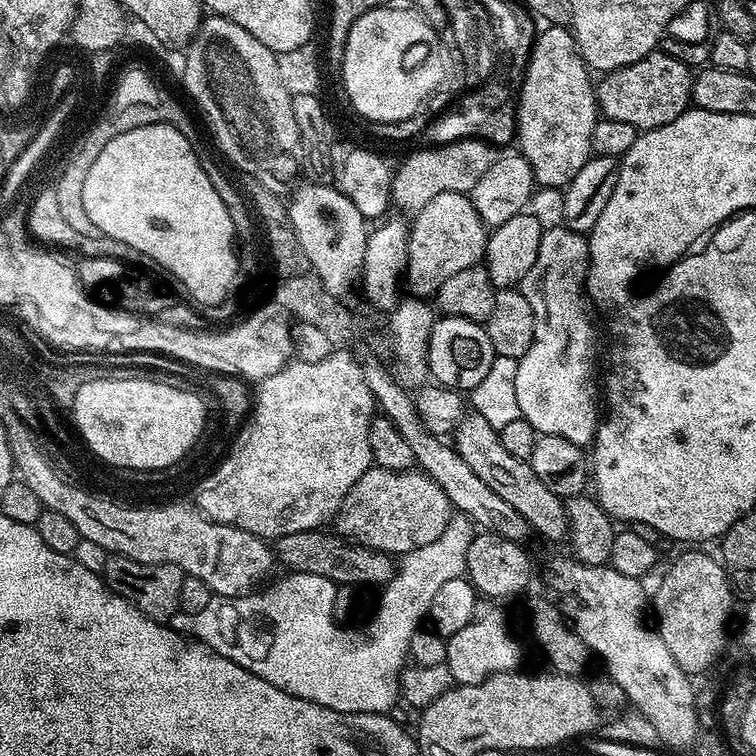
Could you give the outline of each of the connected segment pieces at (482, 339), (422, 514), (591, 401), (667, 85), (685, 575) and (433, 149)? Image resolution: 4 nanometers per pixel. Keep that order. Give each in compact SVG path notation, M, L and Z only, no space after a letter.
M444 316L437 319L432 327L428 343L428 371L437 385L457 390L476 388L489 373L496 356L483 323L457 316Z
M375 466L368 468L358 482L344 495L342 506L334 517L335 535L344 537L354 544L361 544L367 548L373 548L376 552L387 552L393 557L403 557L405 552L418 550L418 546L430 546L442 530L451 522L454 509L442 487L432 480L427 473L421 470L409 470L407 472L395 472Z
M567 226L544 228L542 242L538 246L538 258L530 268L530 274L518 287L526 302L534 309L534 342L530 350L517 361L515 393L521 417L541 436L566 438L581 446L591 445L596 439L598 415L596 416L596 324L592 321L593 309L586 291L588 279L588 237Z
M654 51L646 54L646 58L638 58L638 62L630 62L630 66L622 66L613 72L605 72L599 77L596 84L596 102L598 112L603 119L614 122L630 122L638 130L647 130L666 126L666 122L674 122L684 112L687 112L692 104L692 82L694 72L691 67L678 58L670 58L670 54L662 51Z
M684 552L668 569L664 572L664 577L660 580L660 585L656 588L656 597L651 597L650 604L656 607L655 627L658 629L662 642L666 642L666 650L670 650L670 654L674 654L674 662L683 672L695 674L695 672L708 672L716 664L716 659L724 652L724 643L728 640L728 615L732 612L732 596L734 597L734 589L725 573L723 563L715 555L707 556L704 552Z
M478 139L459 140L453 144L437 144L423 146L412 152L400 165L395 165L392 173L391 203L396 204L407 214L415 214L430 202L430 198L438 198L438 194L447 192L471 193L478 178L490 170L494 159L493 145Z

